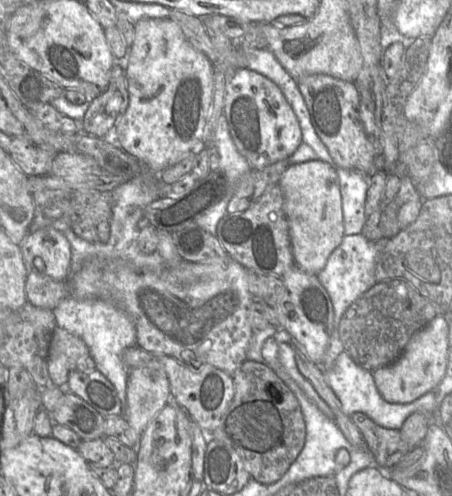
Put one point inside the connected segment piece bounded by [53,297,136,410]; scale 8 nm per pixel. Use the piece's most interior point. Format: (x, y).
(107, 331)

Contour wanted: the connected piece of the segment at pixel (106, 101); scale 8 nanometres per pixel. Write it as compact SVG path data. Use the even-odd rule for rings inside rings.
M114 64L106 89L94 97L82 119L82 130L103 137L125 112L129 103L125 70Z

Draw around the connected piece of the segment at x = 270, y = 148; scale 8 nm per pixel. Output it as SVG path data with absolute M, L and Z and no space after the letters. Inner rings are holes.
M242 68L231 75L226 84L223 114L234 145L251 169L261 170L287 159L303 143L297 117L280 89L251 69Z

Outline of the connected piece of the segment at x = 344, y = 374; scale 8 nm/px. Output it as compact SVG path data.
M345 350L338 355L332 368L323 370L323 374L327 384L339 399L342 411L348 416L362 412L378 425L396 430L400 430L405 420L415 412L425 414L428 417L428 425L433 422L431 415L436 412L436 407L435 396L432 391L410 403L387 402L378 391L372 372L360 367Z

